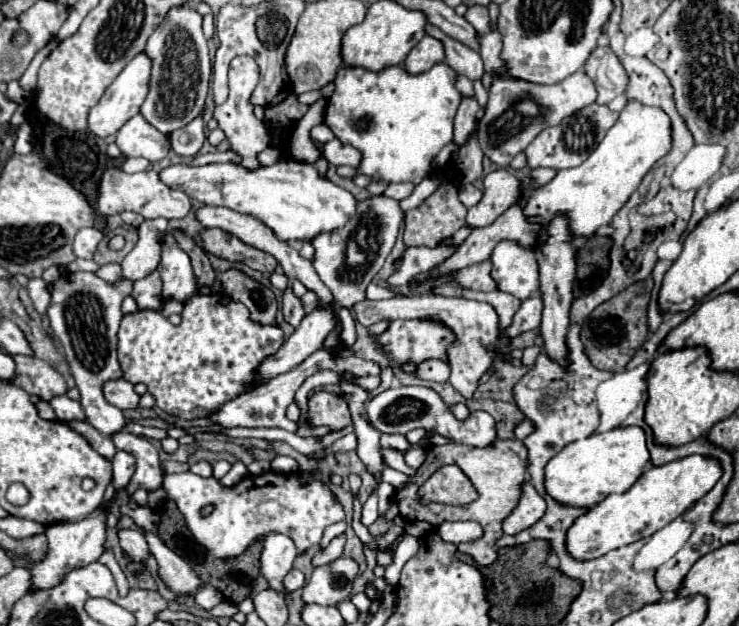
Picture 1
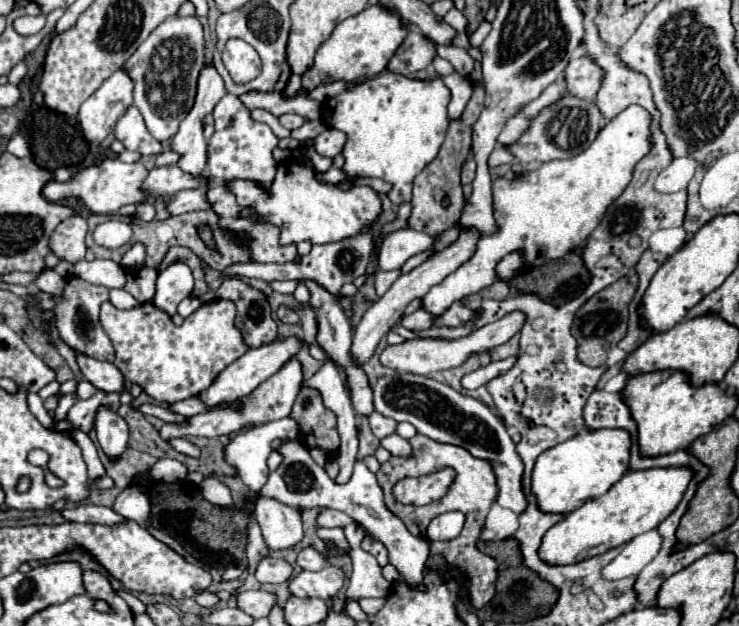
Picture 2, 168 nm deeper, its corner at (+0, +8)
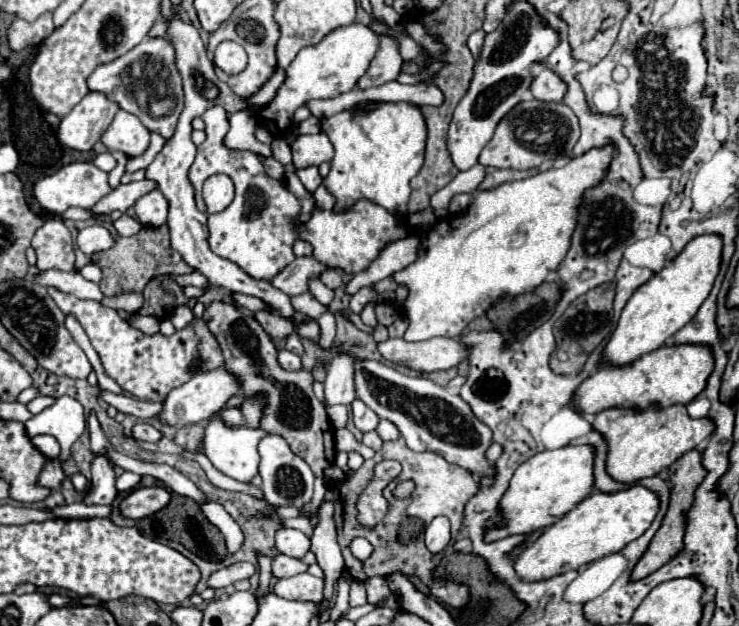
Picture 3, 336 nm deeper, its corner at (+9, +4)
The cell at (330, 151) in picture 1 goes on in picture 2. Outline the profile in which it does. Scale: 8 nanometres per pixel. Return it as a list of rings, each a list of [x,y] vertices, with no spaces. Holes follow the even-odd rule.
[[[325,129],[317,139],[315,139],[315,151],[323,157],[335,157],[341,153],[345,147],[345,133],[337,129]]]

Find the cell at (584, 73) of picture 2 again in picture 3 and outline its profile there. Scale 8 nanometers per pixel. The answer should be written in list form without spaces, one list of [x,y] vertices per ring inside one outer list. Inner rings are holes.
[[[542,69],[534,77],[530,85],[530,93],[538,101],[562,101],[566,93],[566,85],[558,79],[556,73],[552,73],[550,69]]]

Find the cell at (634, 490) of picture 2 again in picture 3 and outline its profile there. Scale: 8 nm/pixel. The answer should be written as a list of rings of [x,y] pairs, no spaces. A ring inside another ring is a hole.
[[[632,485],[618,493],[600,493],[586,497],[572,511],[568,511],[558,523],[550,525],[532,545],[528,545],[514,561],[516,575],[522,581],[542,581],[572,569],[580,569],[586,563],[602,559],[606,555],[622,551],[630,541],[640,537],[658,513],[658,497],[646,487]]]

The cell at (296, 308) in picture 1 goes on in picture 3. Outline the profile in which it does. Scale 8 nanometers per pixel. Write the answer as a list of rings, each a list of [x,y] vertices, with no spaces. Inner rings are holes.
[[[258,311],[254,317],[256,317],[256,321],[262,325],[262,329],[264,329],[274,341],[282,341],[282,339],[286,339],[286,337],[294,331],[292,323],[286,321],[286,319],[282,319],[282,317],[278,317],[276,313]]]

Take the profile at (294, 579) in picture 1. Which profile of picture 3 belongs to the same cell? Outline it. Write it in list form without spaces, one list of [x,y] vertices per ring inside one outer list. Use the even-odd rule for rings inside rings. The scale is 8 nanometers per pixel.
[[[232,563],[232,565],[228,565],[228,567],[224,567],[224,569],[216,571],[216,573],[212,573],[208,577],[208,587],[212,587],[212,589],[224,589],[224,587],[228,587],[228,585],[240,581],[240,579],[252,577],[254,571],[256,571],[256,567],[252,563]]]

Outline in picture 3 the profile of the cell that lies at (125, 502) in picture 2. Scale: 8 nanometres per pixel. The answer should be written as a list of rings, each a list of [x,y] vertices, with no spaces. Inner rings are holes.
[[[70,503],[70,505],[56,505],[48,509],[54,517],[64,519],[92,519],[92,517],[110,517],[110,507],[106,505],[84,505],[84,503]]]

